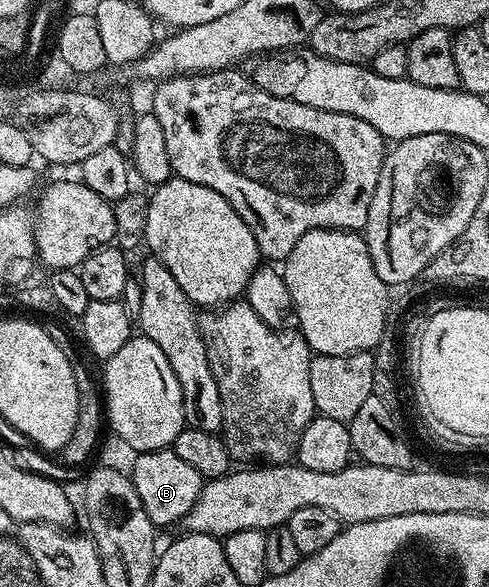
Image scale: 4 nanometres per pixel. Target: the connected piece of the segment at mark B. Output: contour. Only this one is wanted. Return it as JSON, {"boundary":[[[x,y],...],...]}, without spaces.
{"boundary":[[[170,447],[139,453],[133,459],[134,469],[129,470],[130,478],[134,480],[136,495],[140,495],[144,511],[148,511],[148,519],[152,519],[155,527],[177,526],[188,511],[192,511],[192,503],[196,503],[204,479]]]}

